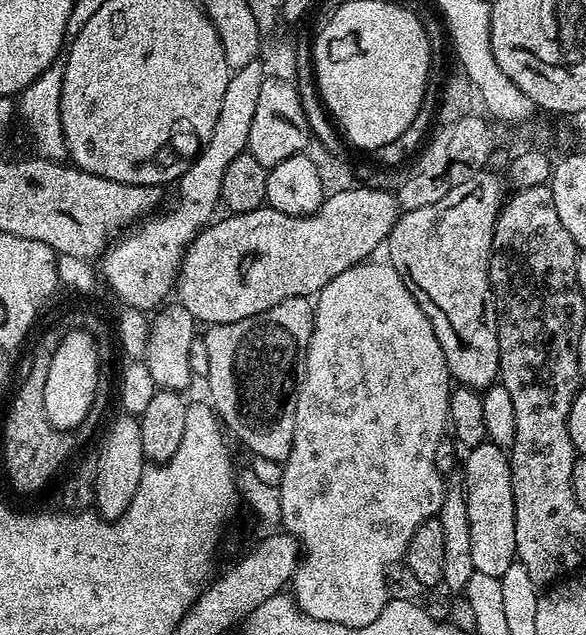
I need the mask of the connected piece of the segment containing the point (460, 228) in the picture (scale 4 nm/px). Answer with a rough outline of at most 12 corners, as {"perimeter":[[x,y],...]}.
{"perimeter":[[496,171],[401,212],[387,260],[451,380],[500,375]]}

